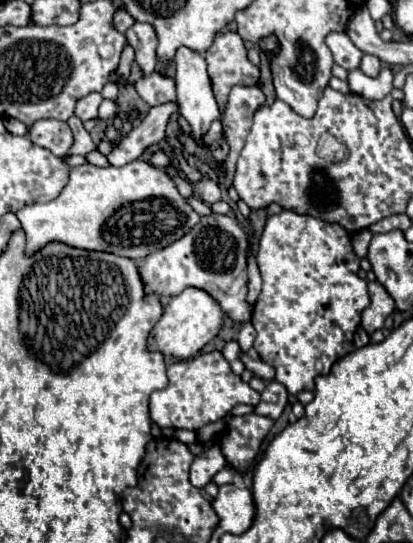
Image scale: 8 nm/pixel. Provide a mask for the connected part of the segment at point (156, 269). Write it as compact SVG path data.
M231 215L203 217L189 235L161 251L153 251L139 263L145 291L157 295L179 295L185 287L205 289L221 309L235 321L249 321L251 307L245 301L247 295L247 237L239 221Z

